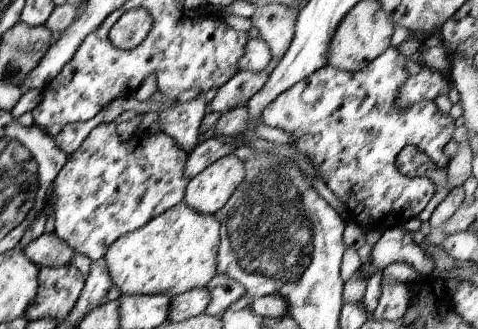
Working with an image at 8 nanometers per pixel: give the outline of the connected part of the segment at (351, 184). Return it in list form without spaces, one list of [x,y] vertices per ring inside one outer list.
[[[390,46],[358,72],[338,70],[327,63],[324,68],[276,97],[261,116],[264,124],[292,134],[296,142],[289,144],[291,149],[288,153],[294,156],[300,152],[311,160],[314,168],[320,172],[319,178],[324,180],[326,186],[345,205],[346,215],[365,232],[378,230],[383,233],[388,229],[403,227],[408,220],[416,218],[436,194],[434,180],[426,176],[410,178],[398,171],[396,156],[404,146],[412,144],[414,148],[425,152],[432,166],[438,170],[446,171],[451,161],[444,154],[444,146],[450,142],[455,128],[452,117],[444,116],[435,101],[430,100],[416,102],[404,110],[396,108],[396,96],[400,94],[400,88],[409,77],[406,71],[407,61],[408,58],[400,54],[397,47]]]

